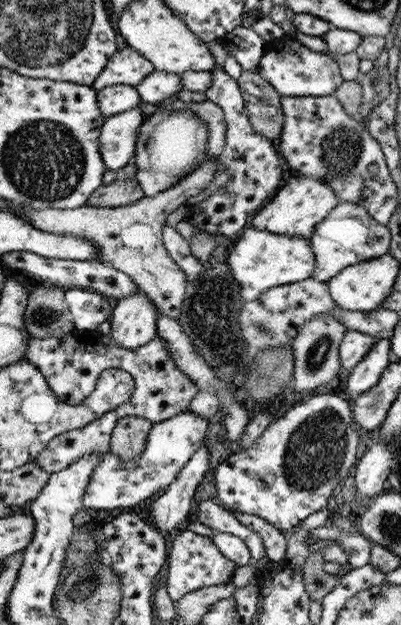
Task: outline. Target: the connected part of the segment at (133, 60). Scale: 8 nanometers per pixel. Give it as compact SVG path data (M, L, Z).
M124 44L121 50L109 57L103 72L95 78L93 89L99 94L100 90L113 86L114 84L124 84L136 87L148 74L155 71L151 61L148 61L135 48Z

